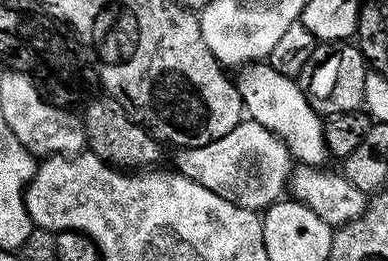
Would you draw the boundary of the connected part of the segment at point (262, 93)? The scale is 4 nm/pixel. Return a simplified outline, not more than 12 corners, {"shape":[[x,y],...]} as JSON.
{"shape":[[267,61],[236,85],[248,118],[310,166],[331,157],[304,88]]}

